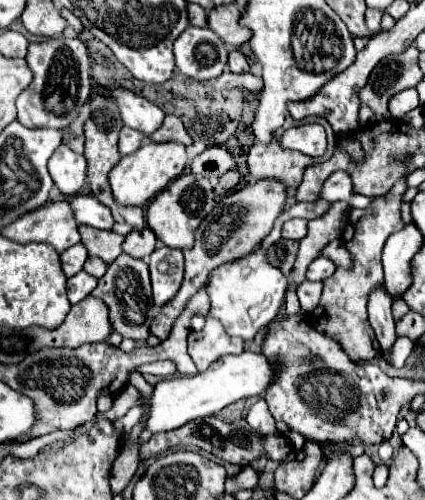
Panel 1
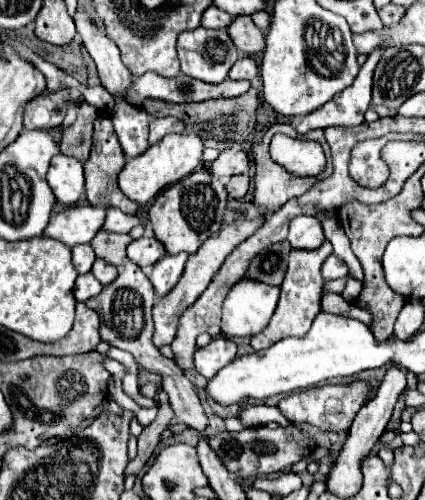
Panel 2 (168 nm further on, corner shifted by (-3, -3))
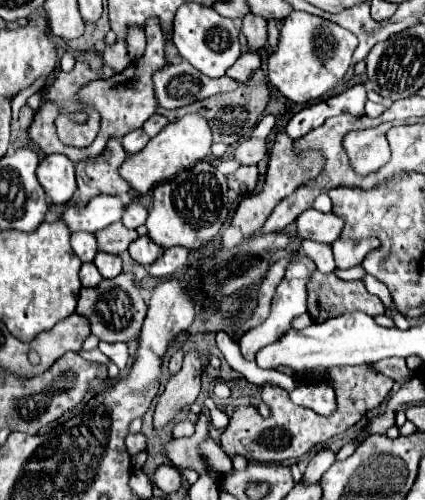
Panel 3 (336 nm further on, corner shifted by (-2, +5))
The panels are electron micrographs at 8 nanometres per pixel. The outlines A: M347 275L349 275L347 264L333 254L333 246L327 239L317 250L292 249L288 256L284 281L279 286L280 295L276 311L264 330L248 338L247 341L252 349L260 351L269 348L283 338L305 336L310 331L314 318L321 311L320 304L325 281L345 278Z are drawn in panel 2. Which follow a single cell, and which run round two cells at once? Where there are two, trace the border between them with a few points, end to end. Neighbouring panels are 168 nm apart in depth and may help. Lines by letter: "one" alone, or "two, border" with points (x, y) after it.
A: two, border (332, 254), (323, 262), (320, 268), (321, 276), (325, 280)

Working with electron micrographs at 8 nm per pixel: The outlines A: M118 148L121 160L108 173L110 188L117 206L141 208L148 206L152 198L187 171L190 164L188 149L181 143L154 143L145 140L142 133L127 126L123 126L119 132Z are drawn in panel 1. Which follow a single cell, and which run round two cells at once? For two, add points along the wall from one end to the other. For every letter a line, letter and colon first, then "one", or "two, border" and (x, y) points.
A: two, border (145, 140), (138, 149), (122, 156)

